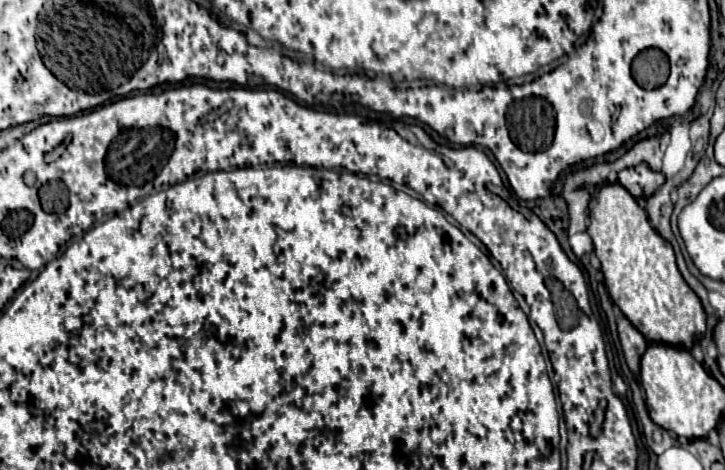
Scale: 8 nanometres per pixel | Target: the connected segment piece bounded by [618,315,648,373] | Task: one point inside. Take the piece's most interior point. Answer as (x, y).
(633, 343)

